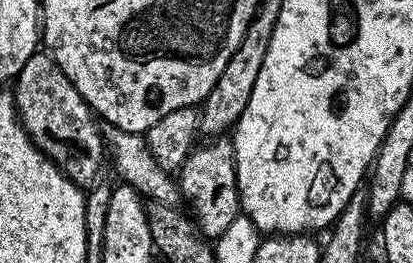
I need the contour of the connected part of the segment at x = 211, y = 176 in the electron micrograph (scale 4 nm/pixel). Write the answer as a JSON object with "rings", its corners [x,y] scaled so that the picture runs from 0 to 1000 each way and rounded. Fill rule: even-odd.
{"rings":[[[538,513],[479,548],[426,662],[438,745],[462,798],[462,825],[487,871],[492,897],[521,909],[550,878],[550,859],[584,810],[584,760],[569,650],[569,574],[562,532]]]}

